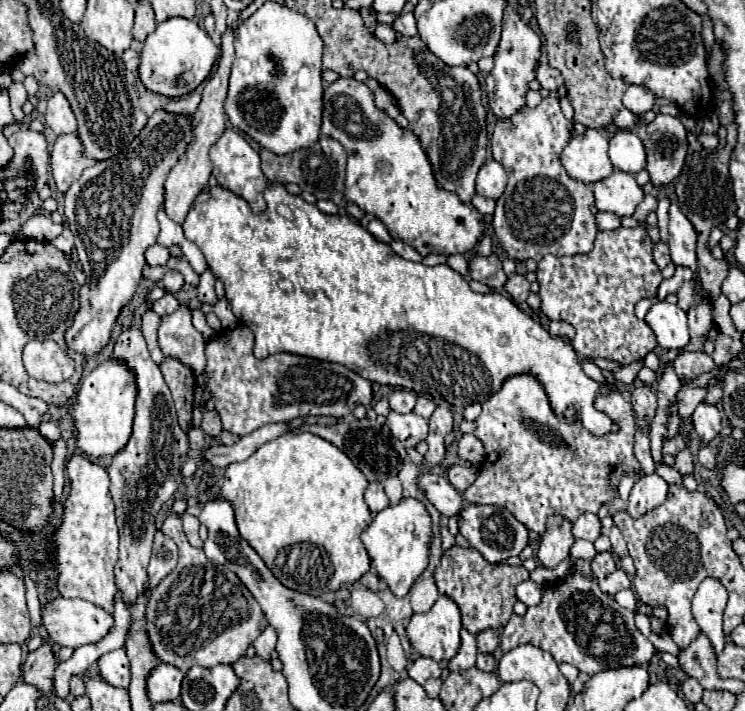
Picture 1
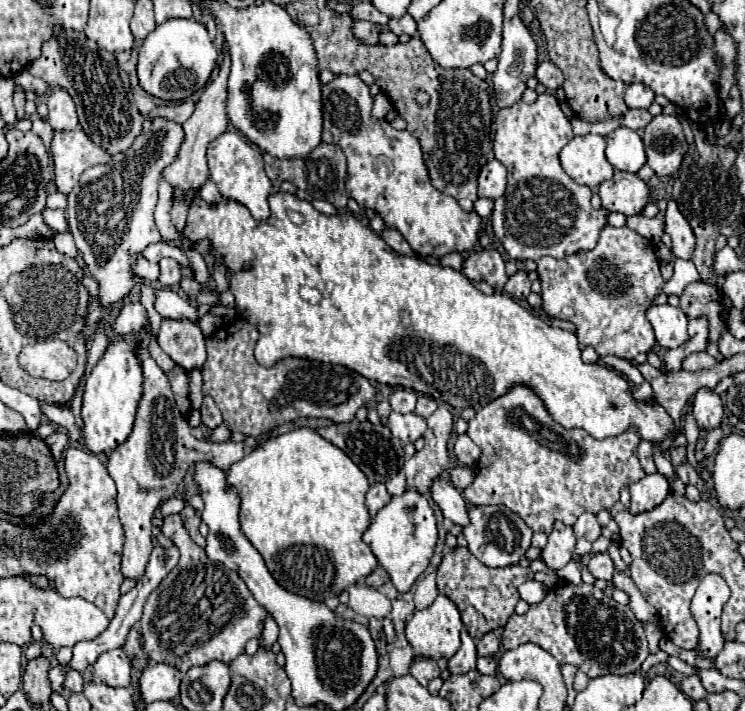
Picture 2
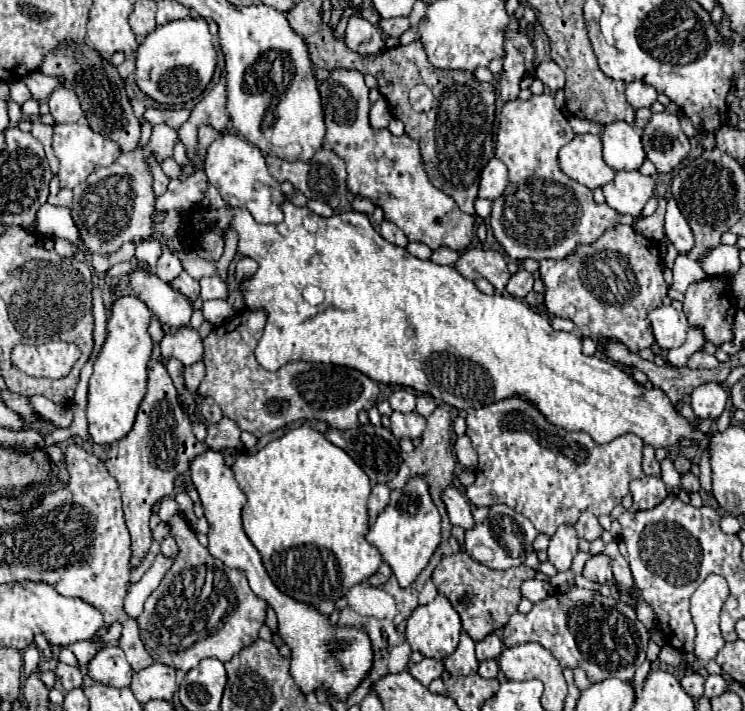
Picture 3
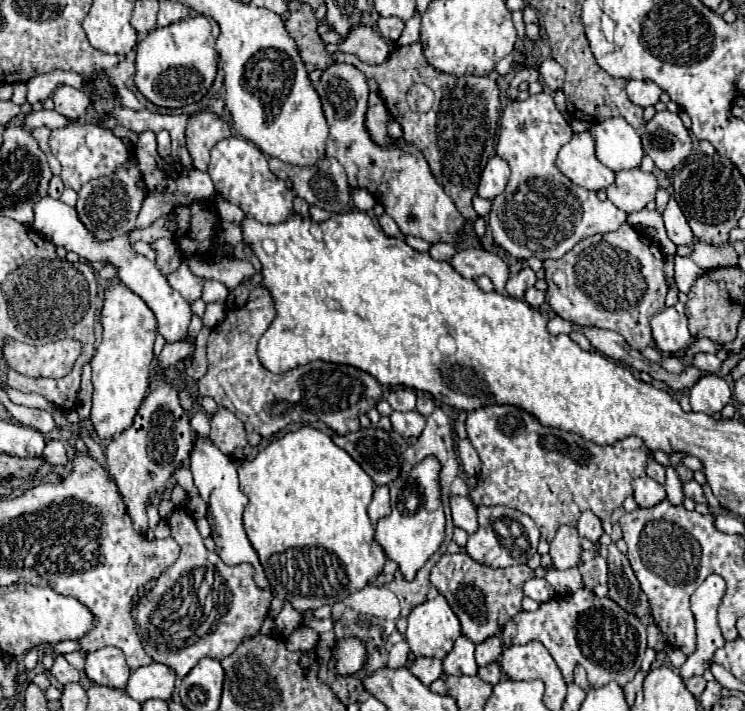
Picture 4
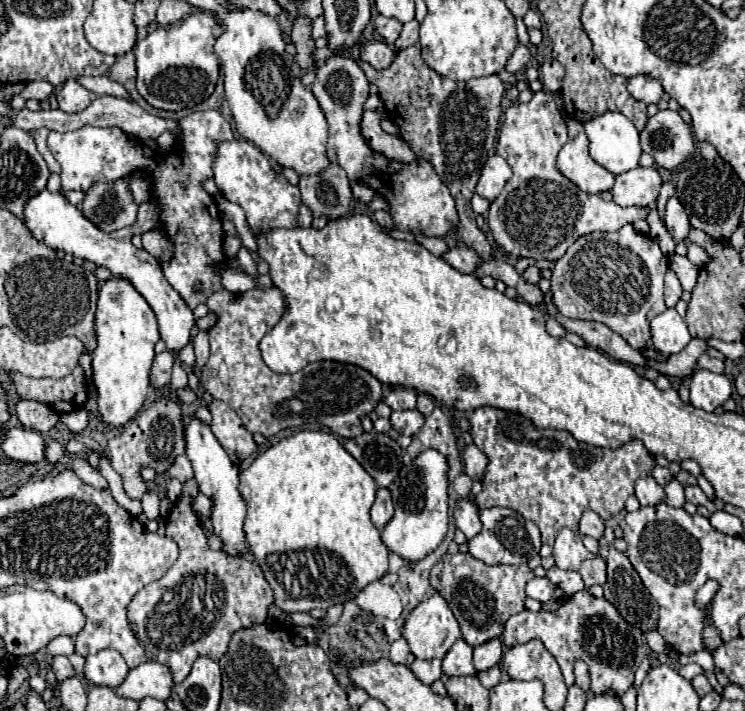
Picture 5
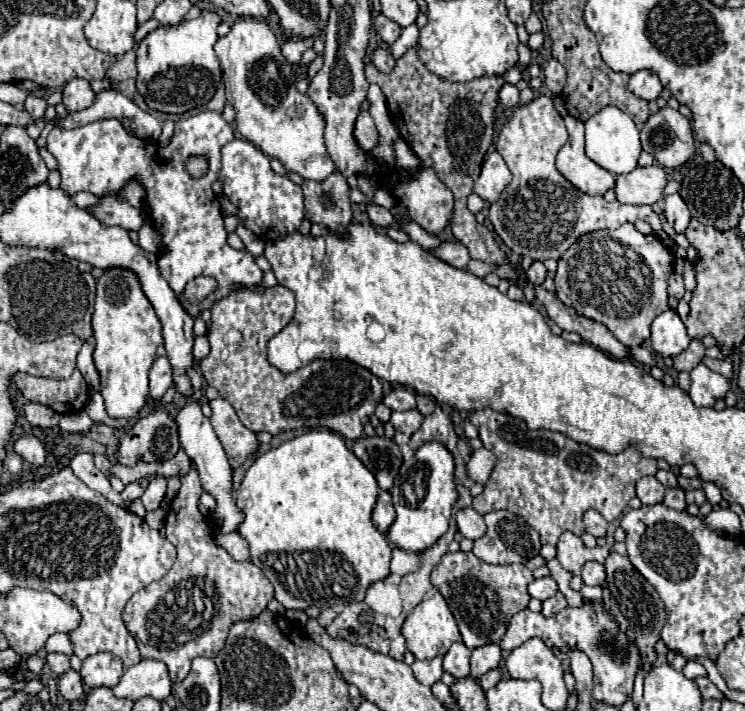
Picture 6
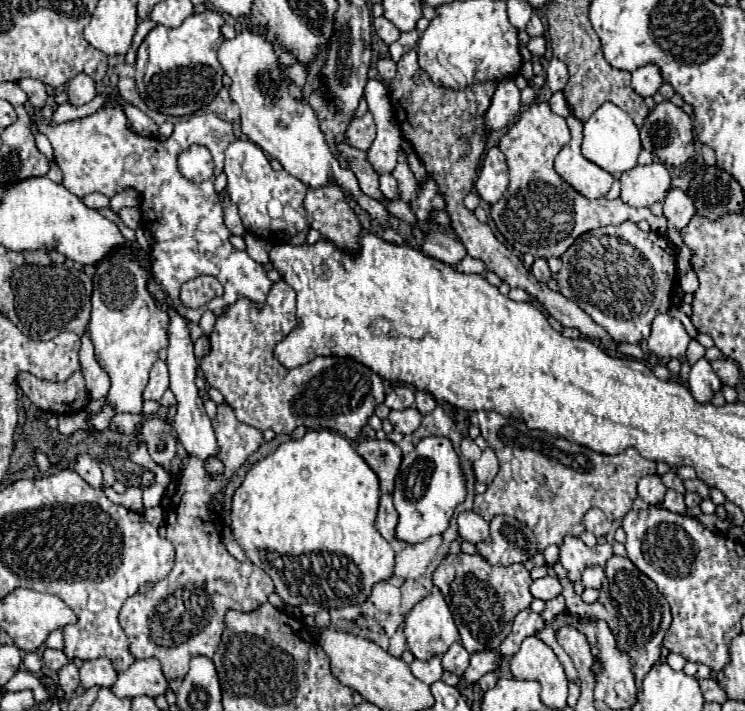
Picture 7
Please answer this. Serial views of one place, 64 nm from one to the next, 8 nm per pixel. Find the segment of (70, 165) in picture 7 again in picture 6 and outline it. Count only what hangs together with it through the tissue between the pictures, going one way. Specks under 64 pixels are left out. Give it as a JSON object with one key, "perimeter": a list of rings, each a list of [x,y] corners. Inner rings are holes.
{"perimeter":[[[208,110],[208,112],[194,114],[190,118],[178,120],[174,136],[172,136],[168,146],[160,146],[158,142],[148,142],[148,140],[142,140],[142,138],[126,132],[118,118],[104,118],[104,120],[96,120],[96,122],[90,122],[86,126],[74,128],[74,130],[54,128],[48,134],[48,152],[54,154],[54,158],[58,160],[58,170],[62,174],[60,188],[64,188],[64,192],[68,192],[70,196],[78,194],[82,190],[98,194],[98,196],[114,194],[114,192],[120,192],[130,180],[136,180],[136,182],[140,182],[146,188],[146,212],[150,216],[150,224],[160,232],[162,244],[166,248],[166,252],[162,252],[158,256],[158,272],[168,282],[168,286],[174,290],[174,294],[176,294],[178,302],[182,304],[182,308],[192,318],[198,318],[202,310],[210,310],[218,300],[222,300],[224,296],[232,294],[238,284],[244,286],[246,290],[252,290],[252,292],[264,292],[266,290],[262,286],[264,272],[258,268],[258,264],[254,262],[252,254],[248,250],[234,250],[234,248],[228,246],[228,242],[226,242],[226,228],[222,224],[220,200],[212,192],[212,182],[218,178],[218,172],[220,172],[220,150],[232,138],[234,138],[234,130],[222,118],[222,114]],[[200,154],[208,154],[210,168],[208,168],[208,174],[204,178],[194,180],[192,176],[186,176],[184,162],[186,162],[188,156],[200,156]],[[196,276],[212,276],[212,278],[216,278],[216,282],[220,284],[220,290],[210,294],[200,304],[190,304],[182,296],[182,292],[184,292],[186,282],[194,280]]]}

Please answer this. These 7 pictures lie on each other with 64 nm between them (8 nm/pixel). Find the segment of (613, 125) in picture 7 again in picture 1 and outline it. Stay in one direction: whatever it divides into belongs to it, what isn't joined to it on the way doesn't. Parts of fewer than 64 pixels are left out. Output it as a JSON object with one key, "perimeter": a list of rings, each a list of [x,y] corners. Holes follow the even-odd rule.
{"perimeter":[[[618,130],[610,138],[610,150],[608,156],[612,160],[612,166],[616,170],[636,174],[646,168],[646,152],[642,140],[630,132],[630,130]]]}

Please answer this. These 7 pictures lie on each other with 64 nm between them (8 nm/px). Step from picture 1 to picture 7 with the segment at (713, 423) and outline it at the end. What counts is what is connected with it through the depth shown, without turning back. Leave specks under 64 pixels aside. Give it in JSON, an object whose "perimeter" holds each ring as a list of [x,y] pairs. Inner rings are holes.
{"perimeter":[[[700,358],[692,366],[688,384],[690,384],[692,396],[696,396],[696,400],[700,400],[700,402],[710,402],[712,394],[718,392],[720,386],[722,386],[720,378],[716,376],[716,372],[712,370],[712,366],[710,366],[710,362],[706,358]]]}

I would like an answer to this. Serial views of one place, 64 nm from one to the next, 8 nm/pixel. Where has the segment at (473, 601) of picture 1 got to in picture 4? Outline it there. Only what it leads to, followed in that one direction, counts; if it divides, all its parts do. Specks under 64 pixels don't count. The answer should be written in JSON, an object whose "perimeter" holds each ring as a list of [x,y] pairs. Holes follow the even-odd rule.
{"perimeter":[[[466,552],[444,554],[430,574],[430,584],[448,600],[450,608],[460,620],[462,634],[474,644],[484,642],[490,636],[496,636],[508,618],[522,610],[522,586],[526,580],[534,578],[534,572],[522,566],[510,568],[490,568],[472,560]]]}

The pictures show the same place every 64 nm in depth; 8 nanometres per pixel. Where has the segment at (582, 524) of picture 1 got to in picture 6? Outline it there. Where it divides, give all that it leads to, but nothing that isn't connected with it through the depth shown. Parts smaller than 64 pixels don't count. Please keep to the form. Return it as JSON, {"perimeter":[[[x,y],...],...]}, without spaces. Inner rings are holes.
{"perimeter":[[[588,510],[584,514],[584,530],[596,538],[600,536],[606,536],[606,530],[608,530],[608,522],[604,520],[604,516],[598,512],[598,510]]]}

